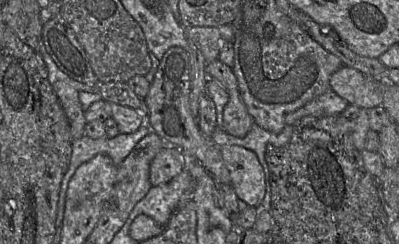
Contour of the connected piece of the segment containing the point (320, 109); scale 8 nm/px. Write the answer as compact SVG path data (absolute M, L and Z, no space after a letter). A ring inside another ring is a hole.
M329 89L302 108L286 115L285 122L287 125L295 125L306 116L323 117L338 114L347 106L349 103L346 100Z

